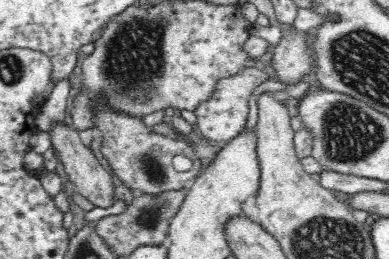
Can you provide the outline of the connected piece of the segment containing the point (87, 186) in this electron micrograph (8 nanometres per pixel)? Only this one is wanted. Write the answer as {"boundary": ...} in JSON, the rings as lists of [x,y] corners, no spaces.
{"boundary":[[[54,124],[52,130],[48,130],[52,147],[57,157],[63,164],[64,172],[68,175],[74,184],[75,192],[80,194],[89,204],[93,204],[96,208],[110,208],[116,204],[116,191],[118,185],[117,180],[109,170],[106,170],[101,161],[97,158],[90,147],[82,143],[79,132],[74,130],[70,125]]]}

